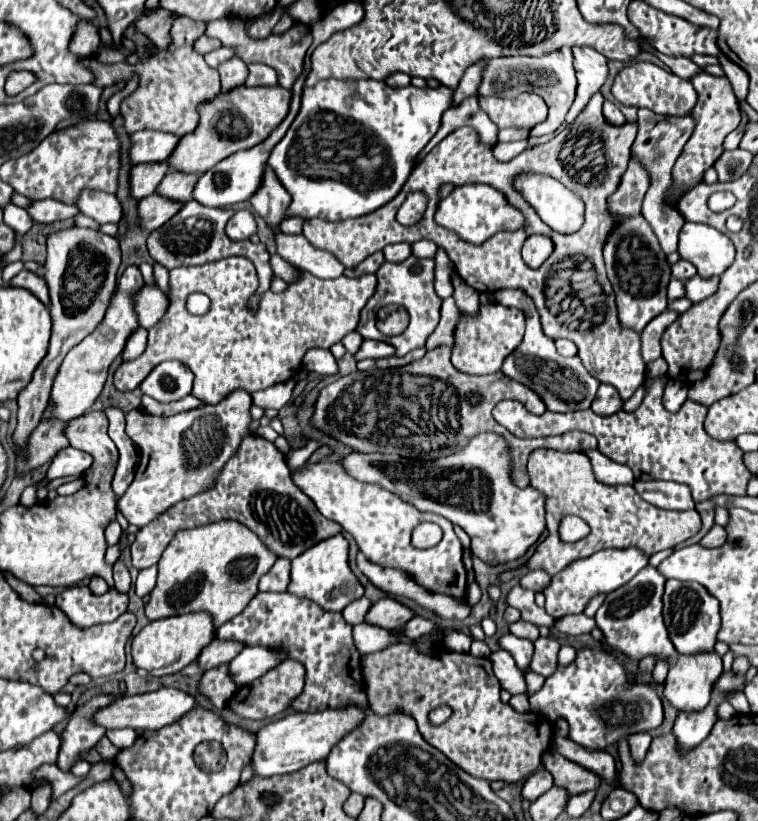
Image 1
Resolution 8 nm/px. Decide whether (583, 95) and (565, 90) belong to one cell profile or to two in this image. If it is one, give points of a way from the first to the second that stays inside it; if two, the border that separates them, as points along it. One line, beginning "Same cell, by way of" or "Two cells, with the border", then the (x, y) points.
Two cells, with the border (531, 137), (544, 136), (560, 128), (573, 105), (576, 98), (577, 79), (572, 49)

